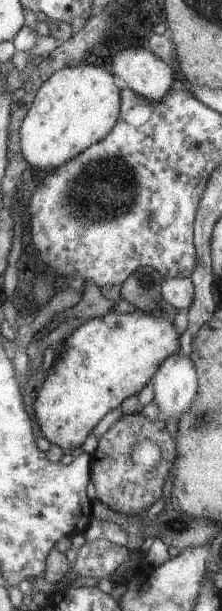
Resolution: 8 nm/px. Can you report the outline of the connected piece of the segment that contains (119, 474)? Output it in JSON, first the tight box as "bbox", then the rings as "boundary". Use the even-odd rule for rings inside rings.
{"bbox":[90,413,176,514],"boundary":[[[139,413],[120,416],[119,420],[101,436],[97,448],[91,454],[90,483],[95,487],[96,499],[121,514],[139,514],[154,504],[162,496],[164,480],[176,459],[176,443],[159,418],[155,422],[145,420]],[[151,440],[161,452],[157,466],[145,470],[131,459],[131,450],[137,442]]]}

